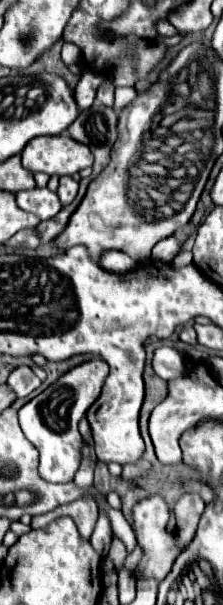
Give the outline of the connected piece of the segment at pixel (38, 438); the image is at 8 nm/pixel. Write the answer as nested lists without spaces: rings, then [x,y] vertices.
[[[104,359],[86,361],[64,373],[46,391],[30,399],[20,411],[20,427],[26,439],[40,451],[40,477],[50,483],[70,483],[82,461],[84,439],[78,431],[80,419],[86,417],[90,405],[98,399],[108,377],[108,363]]]

